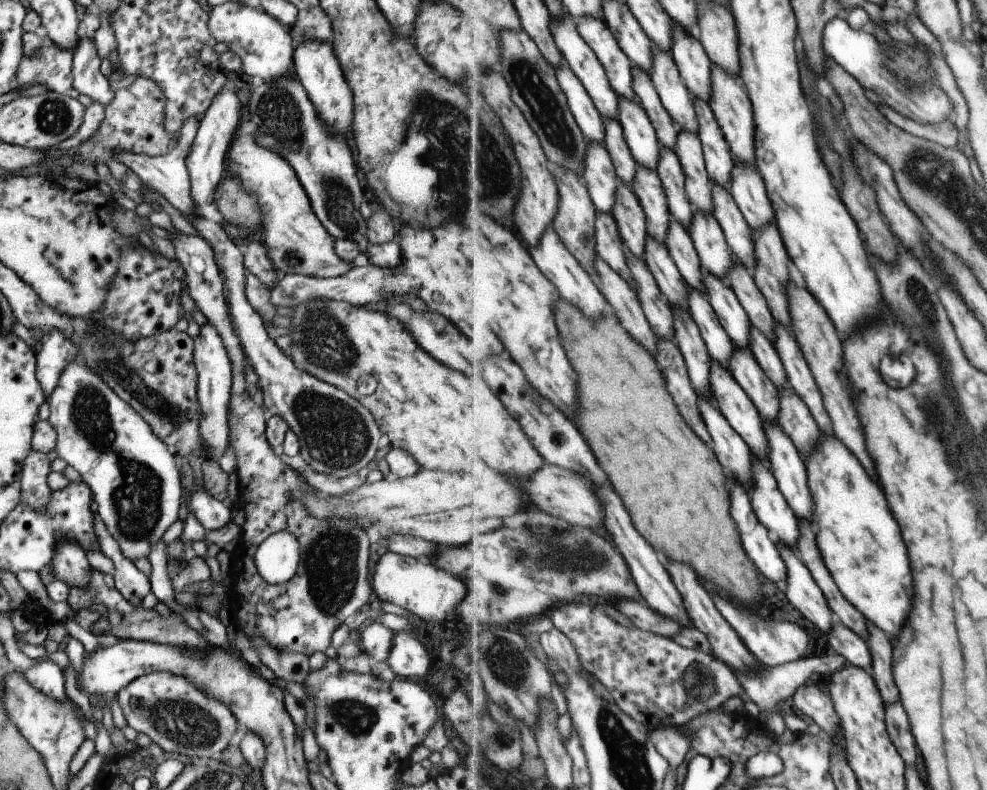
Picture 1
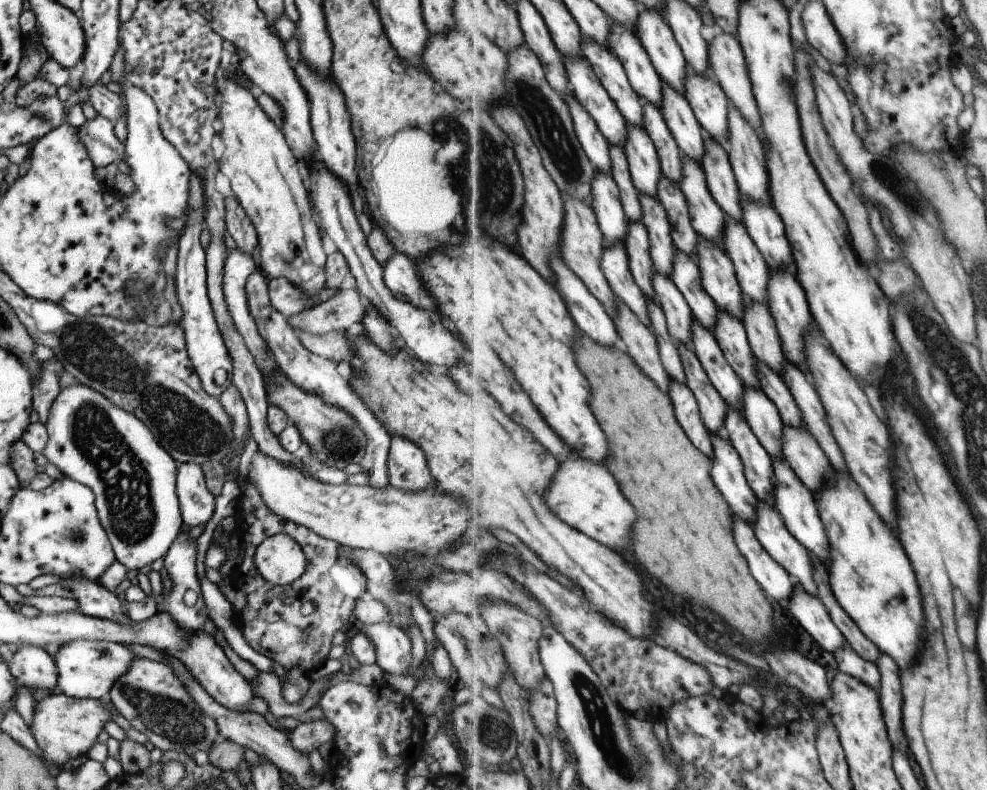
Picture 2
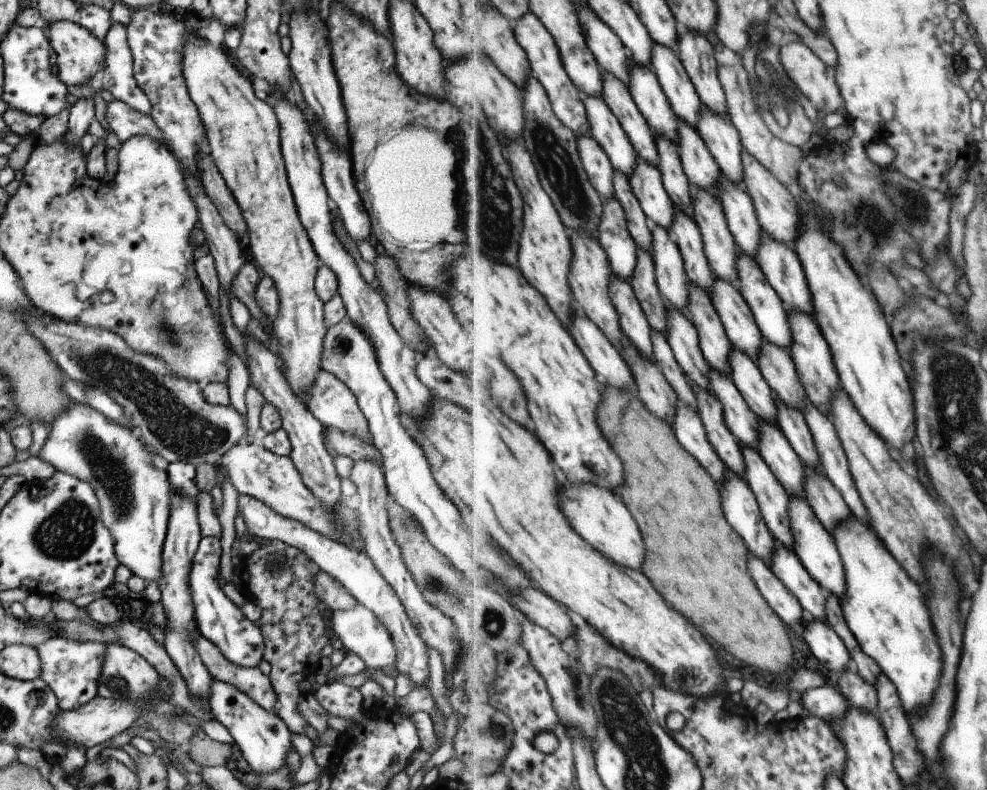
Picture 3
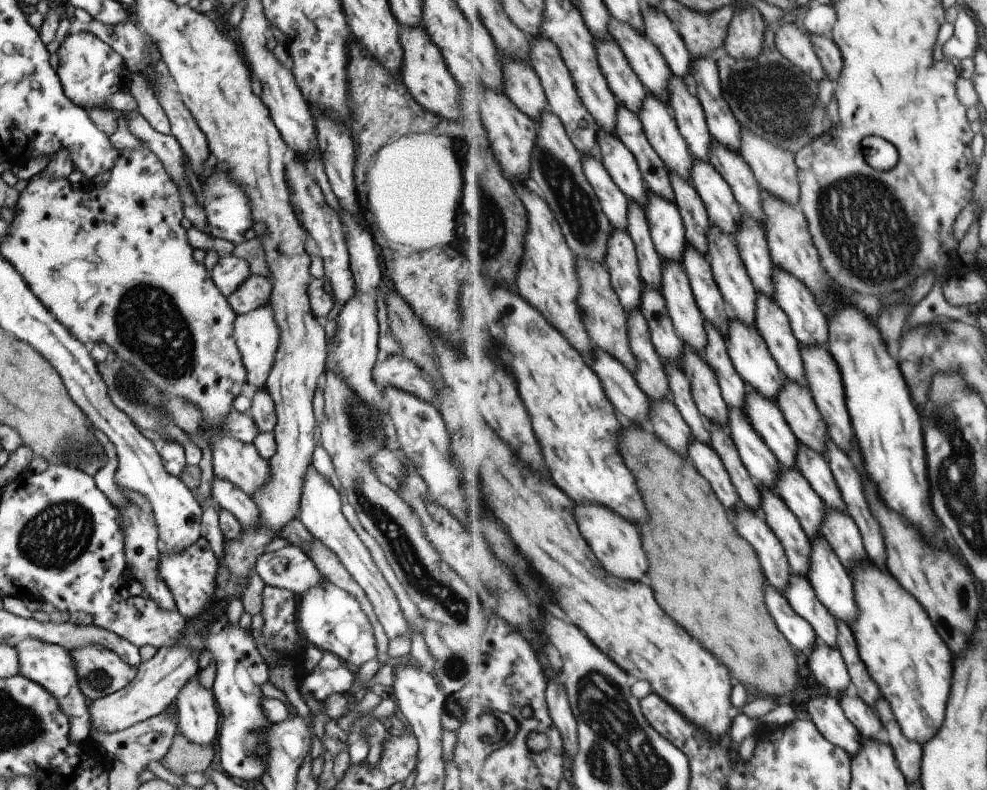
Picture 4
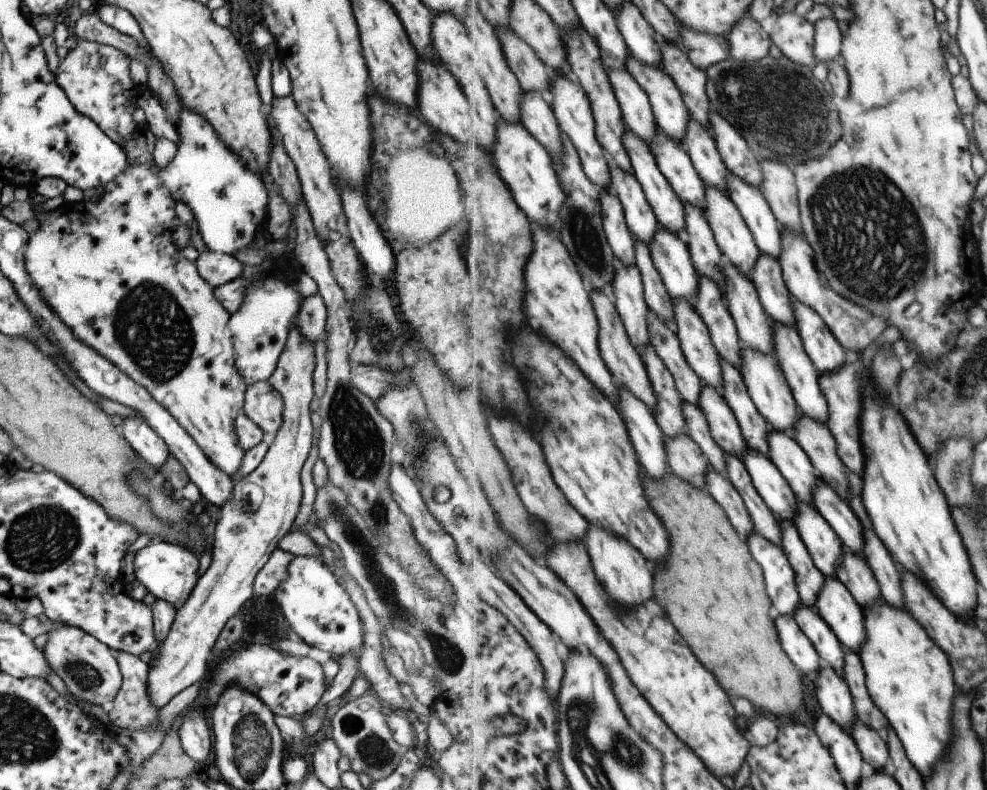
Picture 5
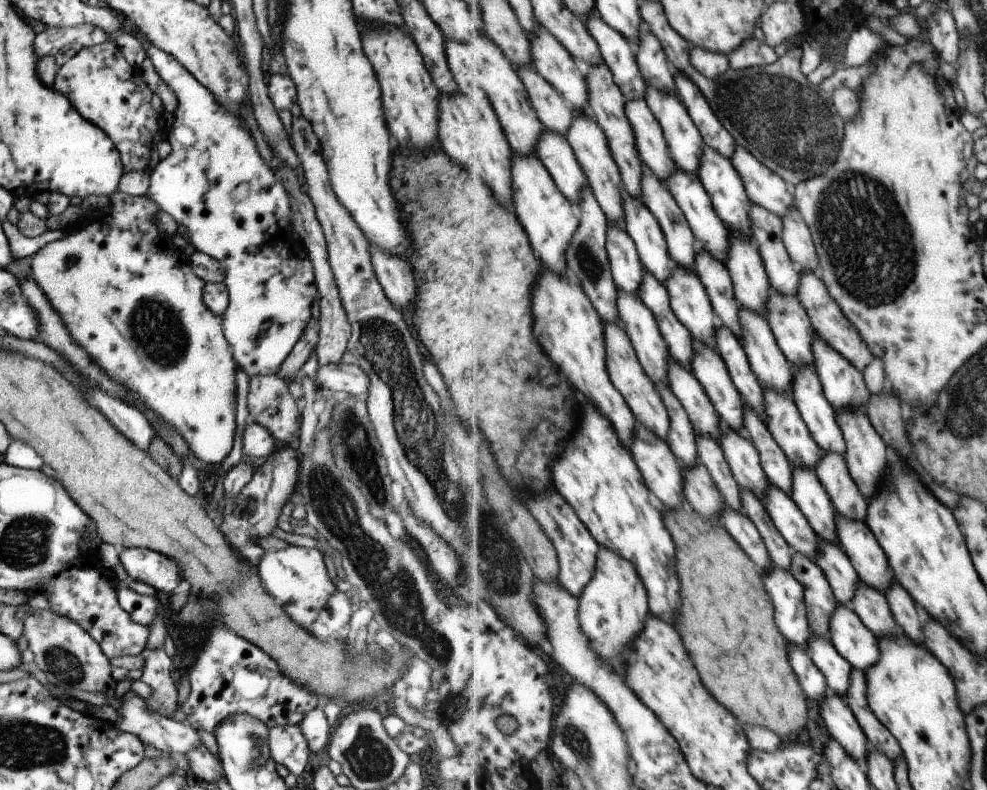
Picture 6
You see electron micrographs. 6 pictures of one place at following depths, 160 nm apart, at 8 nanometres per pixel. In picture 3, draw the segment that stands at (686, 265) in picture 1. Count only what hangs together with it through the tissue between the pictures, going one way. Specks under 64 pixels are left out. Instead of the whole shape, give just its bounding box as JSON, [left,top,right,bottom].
[689,283,734,373]

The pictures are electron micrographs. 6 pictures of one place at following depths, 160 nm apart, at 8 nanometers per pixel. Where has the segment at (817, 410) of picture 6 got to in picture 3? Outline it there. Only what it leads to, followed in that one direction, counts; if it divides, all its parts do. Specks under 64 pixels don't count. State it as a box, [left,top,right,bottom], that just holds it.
[737,250,794,352]

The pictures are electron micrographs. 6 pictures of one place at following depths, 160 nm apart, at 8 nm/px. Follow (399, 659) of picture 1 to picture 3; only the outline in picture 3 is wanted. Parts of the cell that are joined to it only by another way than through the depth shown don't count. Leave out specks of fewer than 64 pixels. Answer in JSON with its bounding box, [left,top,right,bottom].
[327,604,395,669]

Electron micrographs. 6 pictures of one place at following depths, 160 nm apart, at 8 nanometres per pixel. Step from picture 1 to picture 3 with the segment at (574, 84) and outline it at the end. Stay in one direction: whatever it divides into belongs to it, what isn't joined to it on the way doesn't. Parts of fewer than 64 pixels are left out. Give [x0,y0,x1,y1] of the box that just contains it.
[578,135,617,202]

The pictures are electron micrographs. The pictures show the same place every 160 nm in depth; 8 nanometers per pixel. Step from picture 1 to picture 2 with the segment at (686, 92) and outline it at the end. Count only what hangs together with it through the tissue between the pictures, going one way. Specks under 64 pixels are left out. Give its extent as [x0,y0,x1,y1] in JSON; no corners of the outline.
[661,82,707,165]

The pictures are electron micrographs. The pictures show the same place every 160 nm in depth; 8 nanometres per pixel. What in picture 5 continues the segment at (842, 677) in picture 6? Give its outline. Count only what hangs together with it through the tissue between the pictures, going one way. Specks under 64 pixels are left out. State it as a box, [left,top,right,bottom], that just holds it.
[794,602,845,676]

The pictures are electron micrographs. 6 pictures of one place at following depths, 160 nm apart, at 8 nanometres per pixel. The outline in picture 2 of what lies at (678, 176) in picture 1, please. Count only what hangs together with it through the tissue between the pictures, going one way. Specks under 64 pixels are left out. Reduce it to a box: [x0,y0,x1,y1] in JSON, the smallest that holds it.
[657,176,699,262]

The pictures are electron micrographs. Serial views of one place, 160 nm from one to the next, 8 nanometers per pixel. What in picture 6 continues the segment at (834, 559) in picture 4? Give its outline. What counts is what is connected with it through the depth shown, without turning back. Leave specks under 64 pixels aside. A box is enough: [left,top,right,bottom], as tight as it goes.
[830,602,882,672]

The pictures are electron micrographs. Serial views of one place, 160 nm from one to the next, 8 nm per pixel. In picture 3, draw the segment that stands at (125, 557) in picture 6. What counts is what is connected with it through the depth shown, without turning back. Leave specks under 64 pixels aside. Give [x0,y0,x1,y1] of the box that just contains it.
[187,537,264,668]

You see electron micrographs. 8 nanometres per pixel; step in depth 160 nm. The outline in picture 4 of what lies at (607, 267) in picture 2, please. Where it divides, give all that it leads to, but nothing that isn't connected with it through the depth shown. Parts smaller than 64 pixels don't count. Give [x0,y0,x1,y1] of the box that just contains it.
[628,308,671,399]

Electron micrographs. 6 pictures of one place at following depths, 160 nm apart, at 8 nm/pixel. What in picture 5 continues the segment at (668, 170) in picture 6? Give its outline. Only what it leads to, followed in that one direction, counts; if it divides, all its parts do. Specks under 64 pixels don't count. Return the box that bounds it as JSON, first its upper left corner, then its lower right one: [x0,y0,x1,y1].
[609,69,660,146]

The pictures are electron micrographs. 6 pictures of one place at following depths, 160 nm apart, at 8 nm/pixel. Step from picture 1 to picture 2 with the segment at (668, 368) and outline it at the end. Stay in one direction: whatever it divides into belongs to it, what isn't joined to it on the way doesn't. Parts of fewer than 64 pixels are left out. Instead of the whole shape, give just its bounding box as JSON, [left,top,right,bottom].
[670,378,714,456]

